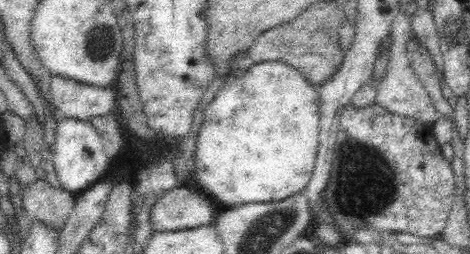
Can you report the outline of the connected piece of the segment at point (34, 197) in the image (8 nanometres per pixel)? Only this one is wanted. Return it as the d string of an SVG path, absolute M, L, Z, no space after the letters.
M39 178L28 184L20 195L23 210L32 221L47 223L59 232L76 201L69 191L57 190L48 181Z

